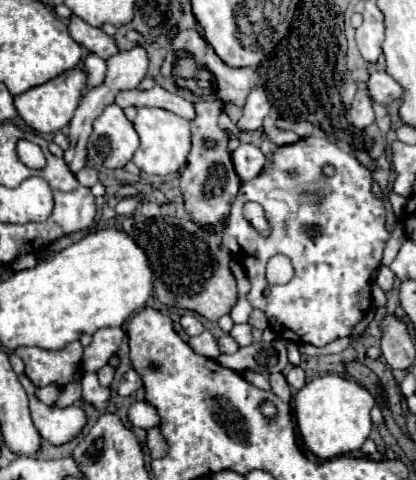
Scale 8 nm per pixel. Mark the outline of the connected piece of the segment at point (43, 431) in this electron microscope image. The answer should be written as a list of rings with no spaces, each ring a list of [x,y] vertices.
[[[18,375],[18,379],[30,397],[30,413],[34,427],[46,441],[50,441],[52,445],[64,445],[82,433],[88,423],[82,405],[70,405],[66,409],[44,405],[34,397],[34,383],[26,375]]]

